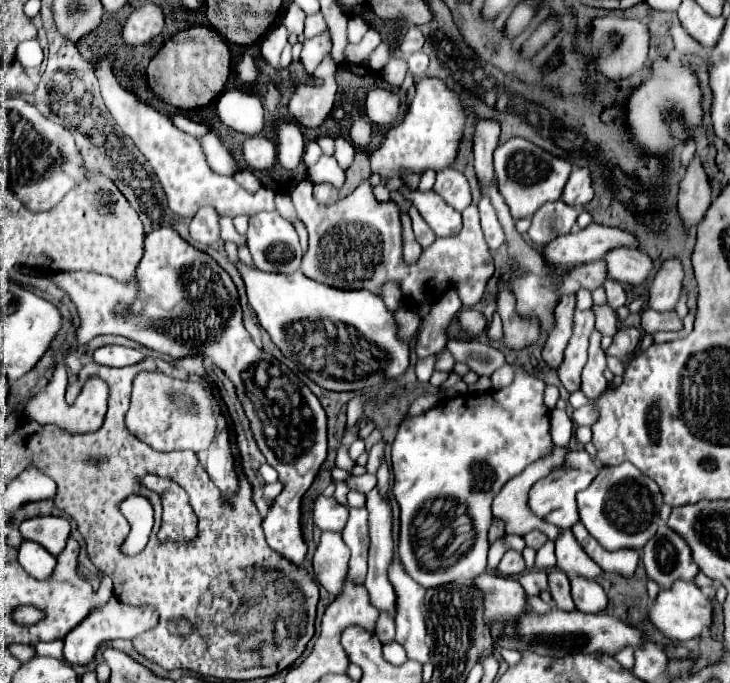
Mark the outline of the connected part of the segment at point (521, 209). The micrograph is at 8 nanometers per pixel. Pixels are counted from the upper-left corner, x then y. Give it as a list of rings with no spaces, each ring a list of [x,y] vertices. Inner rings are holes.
[[[512,137],[506,143],[498,145],[494,151],[496,181],[514,219],[530,217],[538,211],[540,205],[548,201],[558,201],[562,197],[562,189],[568,181],[570,171],[572,165],[566,159],[548,153],[546,149],[530,143],[524,137]]]

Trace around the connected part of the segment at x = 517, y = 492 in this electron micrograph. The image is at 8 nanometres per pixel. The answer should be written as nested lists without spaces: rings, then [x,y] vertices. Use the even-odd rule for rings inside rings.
[[[554,445],[552,447],[552,451],[548,453],[548,455],[544,455],[544,457],[540,457],[540,459],[536,459],[534,463],[530,463],[520,475],[516,475],[516,477],[512,477],[504,487],[502,487],[502,491],[494,497],[494,503],[492,503],[492,513],[494,513],[494,517],[498,517],[498,519],[502,519],[504,521],[504,525],[506,525],[506,533],[512,533],[512,535],[526,535],[526,533],[530,533],[532,529],[540,529],[542,533],[546,533],[548,535],[548,539],[550,541],[556,541],[558,537],[560,537],[560,531],[562,529],[552,529],[552,527],[548,527],[542,519],[536,519],[530,511],[528,511],[528,505],[526,505],[526,501],[528,501],[528,491],[530,491],[530,487],[538,481],[538,479],[544,479],[544,477],[548,477],[554,469],[558,469],[558,467],[562,467],[564,463],[566,463],[566,455],[570,453],[570,447],[560,447],[560,445]]]

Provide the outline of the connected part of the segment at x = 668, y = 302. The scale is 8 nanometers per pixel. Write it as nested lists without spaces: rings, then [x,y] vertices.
[[[670,257],[666,259],[652,285],[650,285],[650,307],[656,309],[656,311],[670,311],[674,309],[678,297],[680,297],[680,291],[682,291],[682,279],[684,279],[684,267],[682,267],[682,261],[678,257]]]

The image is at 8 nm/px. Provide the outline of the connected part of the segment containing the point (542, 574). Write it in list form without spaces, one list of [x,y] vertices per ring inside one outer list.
[[[540,569],[524,571],[518,581],[528,595],[540,595],[542,591],[546,591],[546,571]]]

